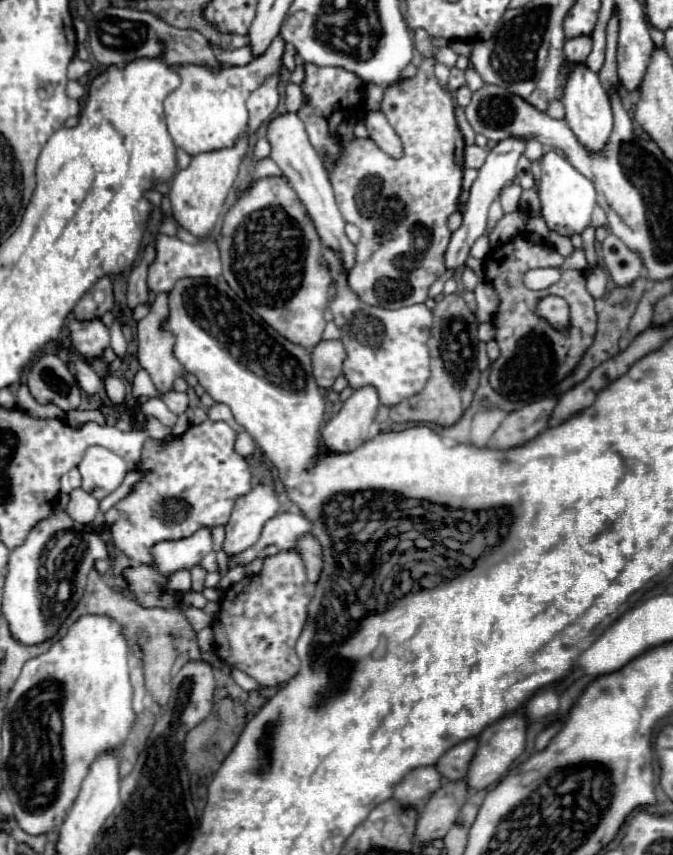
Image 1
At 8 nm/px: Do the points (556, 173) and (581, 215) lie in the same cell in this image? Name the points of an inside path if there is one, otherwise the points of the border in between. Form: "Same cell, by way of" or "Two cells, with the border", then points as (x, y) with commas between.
Same cell, by way of (568, 194)

